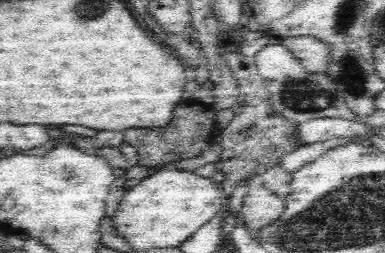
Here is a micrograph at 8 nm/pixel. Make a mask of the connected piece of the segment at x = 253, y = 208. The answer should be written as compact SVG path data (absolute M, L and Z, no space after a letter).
M257 182L253 184L243 197L239 216L248 231L262 230L274 223L285 210L285 200L274 195L268 188Z

